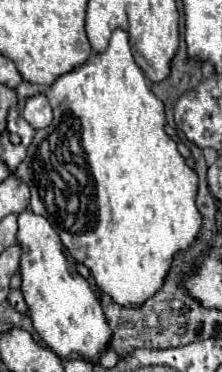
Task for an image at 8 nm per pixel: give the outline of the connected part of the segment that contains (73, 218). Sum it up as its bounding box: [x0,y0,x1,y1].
[17,29,201,305]

